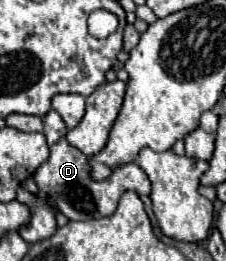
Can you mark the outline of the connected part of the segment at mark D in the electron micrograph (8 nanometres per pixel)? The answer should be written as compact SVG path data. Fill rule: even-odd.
M66 138L50 146L50 156L44 164L38 166L38 170L34 172L34 180L38 184L38 190L46 194L48 200L54 202L56 210L60 210L68 220L90 220L110 216L116 210L118 200L124 192L128 190L134 190L136 194L150 192L150 180L146 172L134 162L116 168L106 180L100 182L92 180L90 158L86 158L86 154L82 154L78 148L70 146Z

